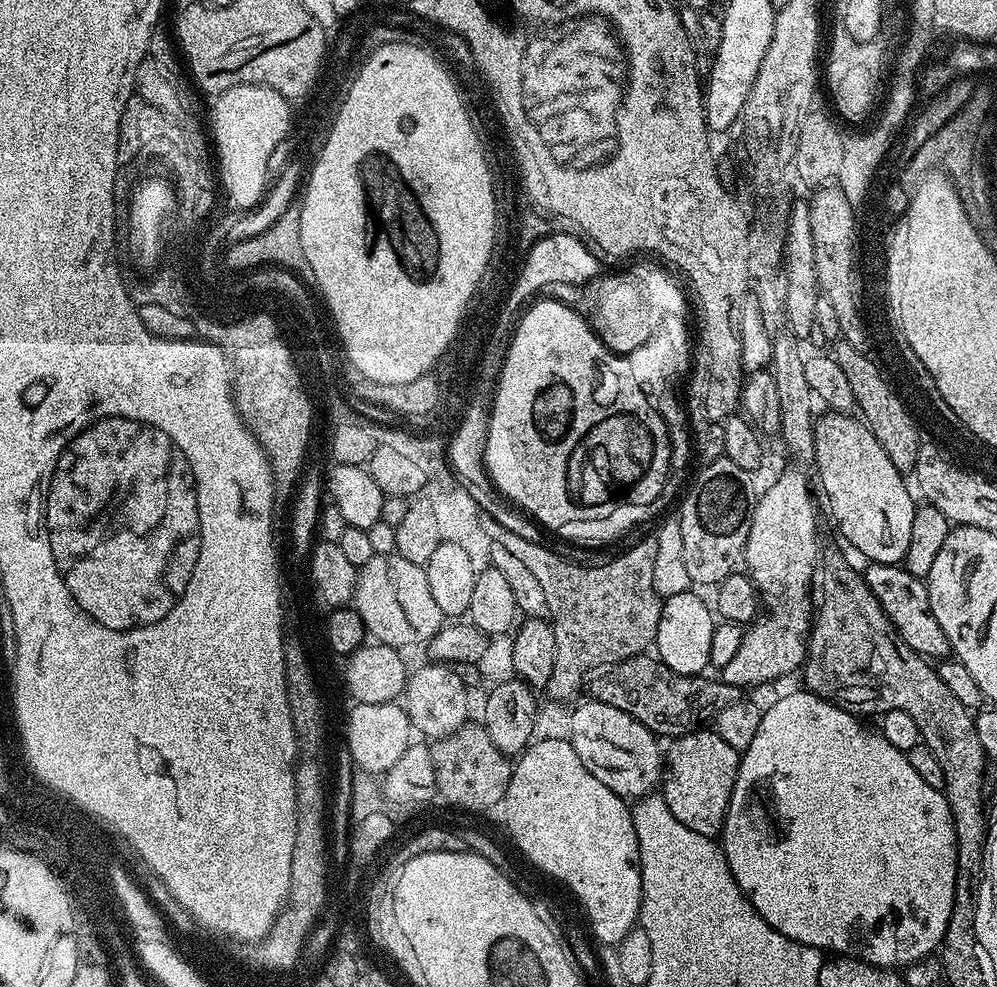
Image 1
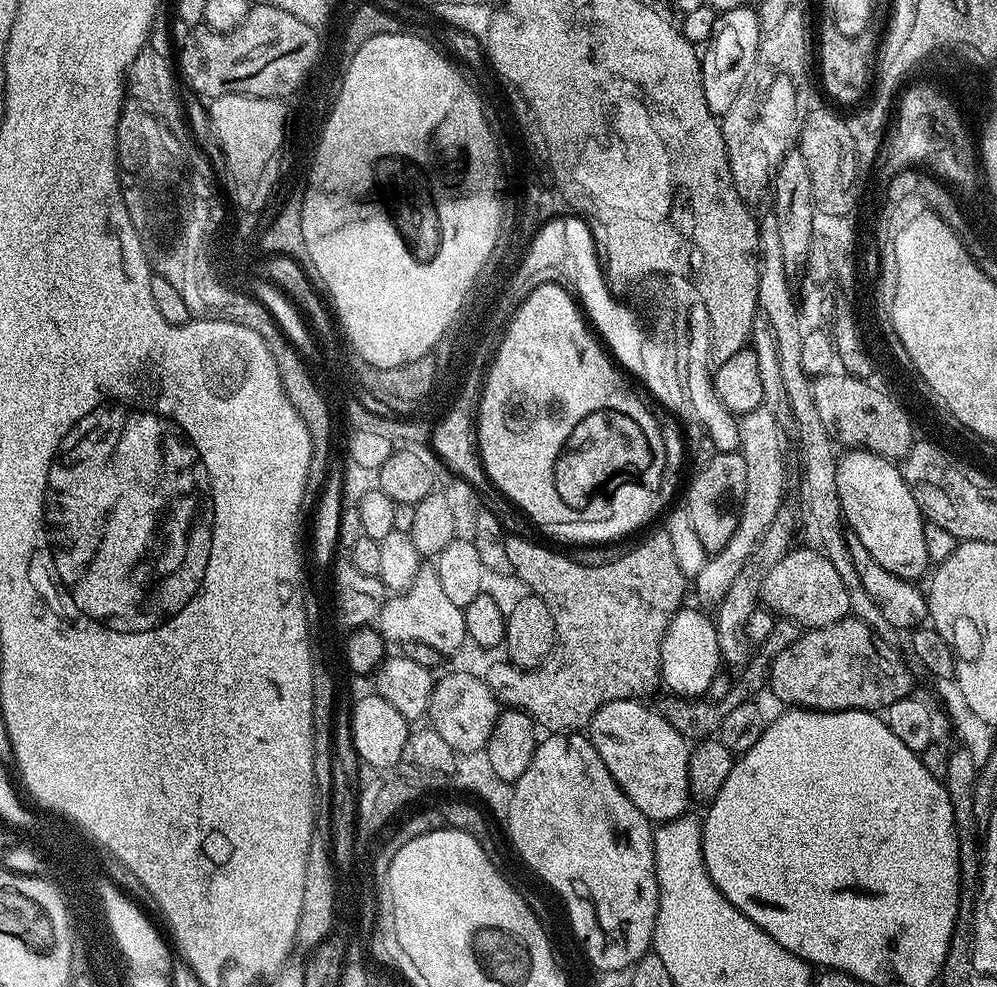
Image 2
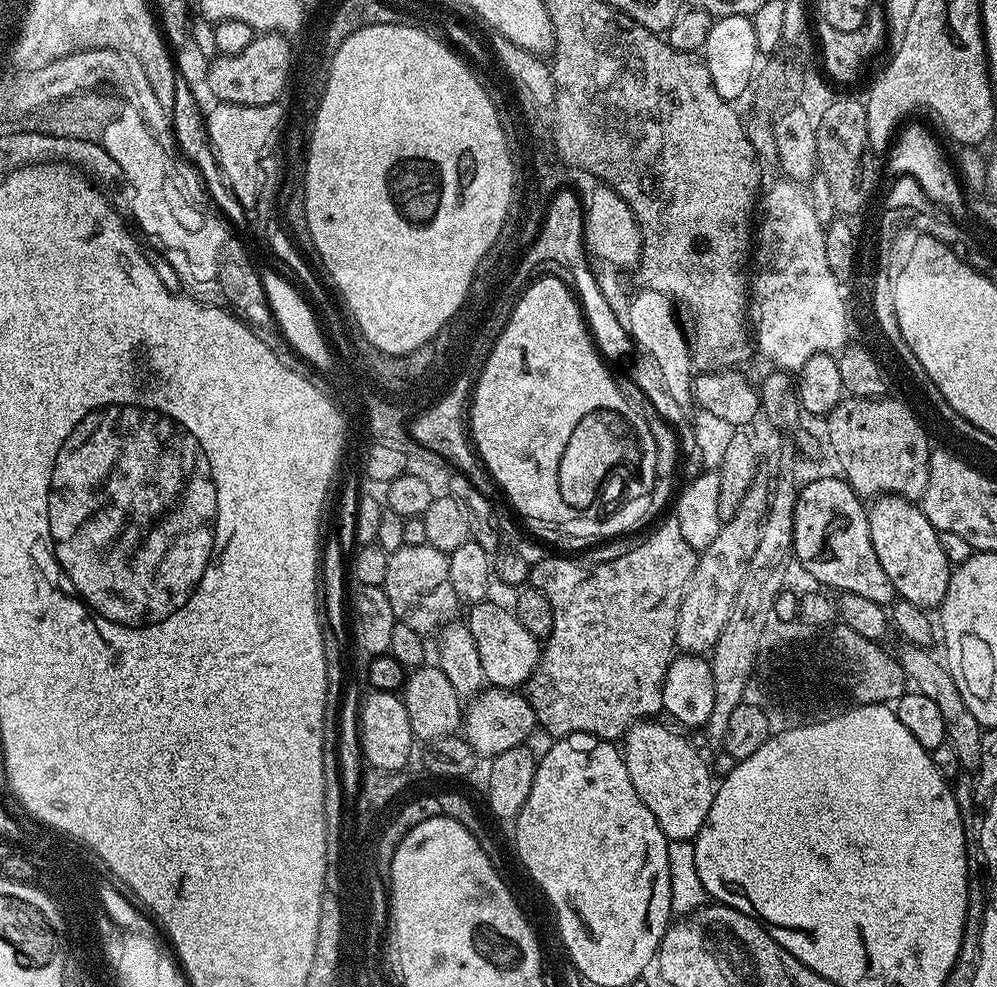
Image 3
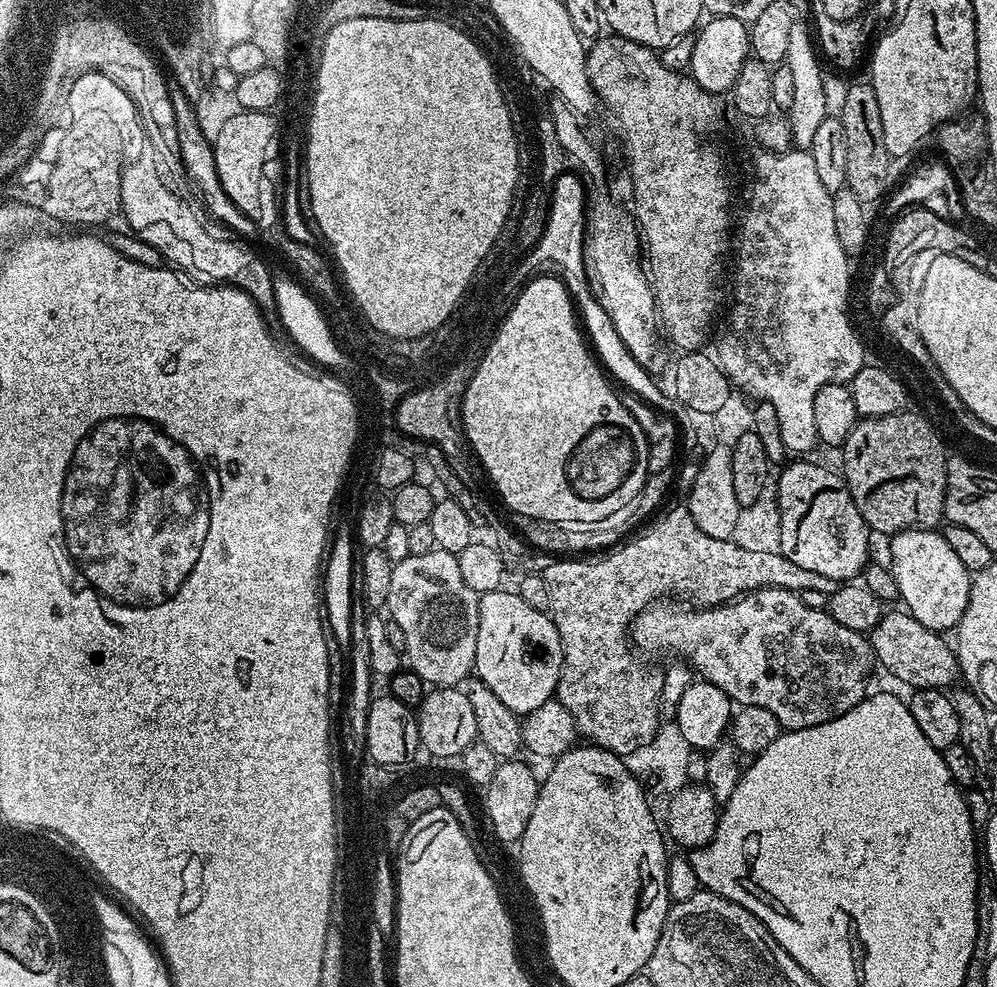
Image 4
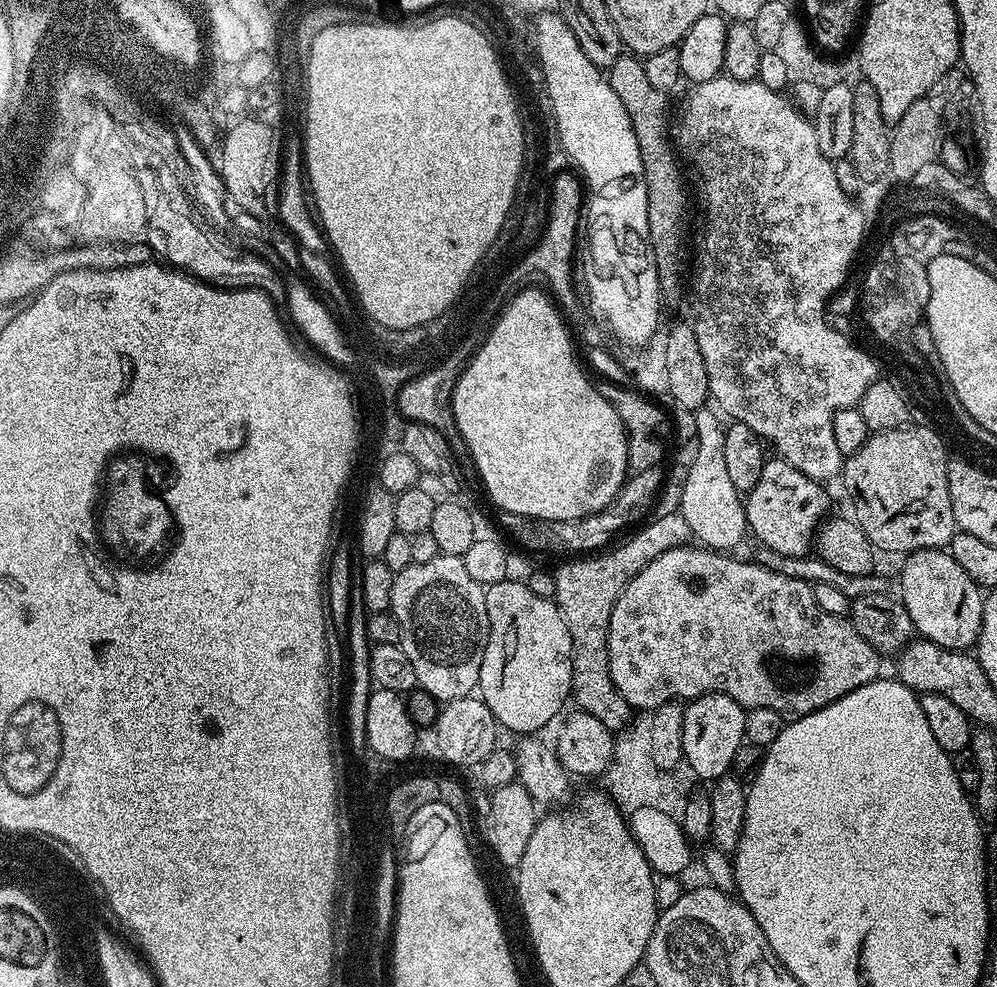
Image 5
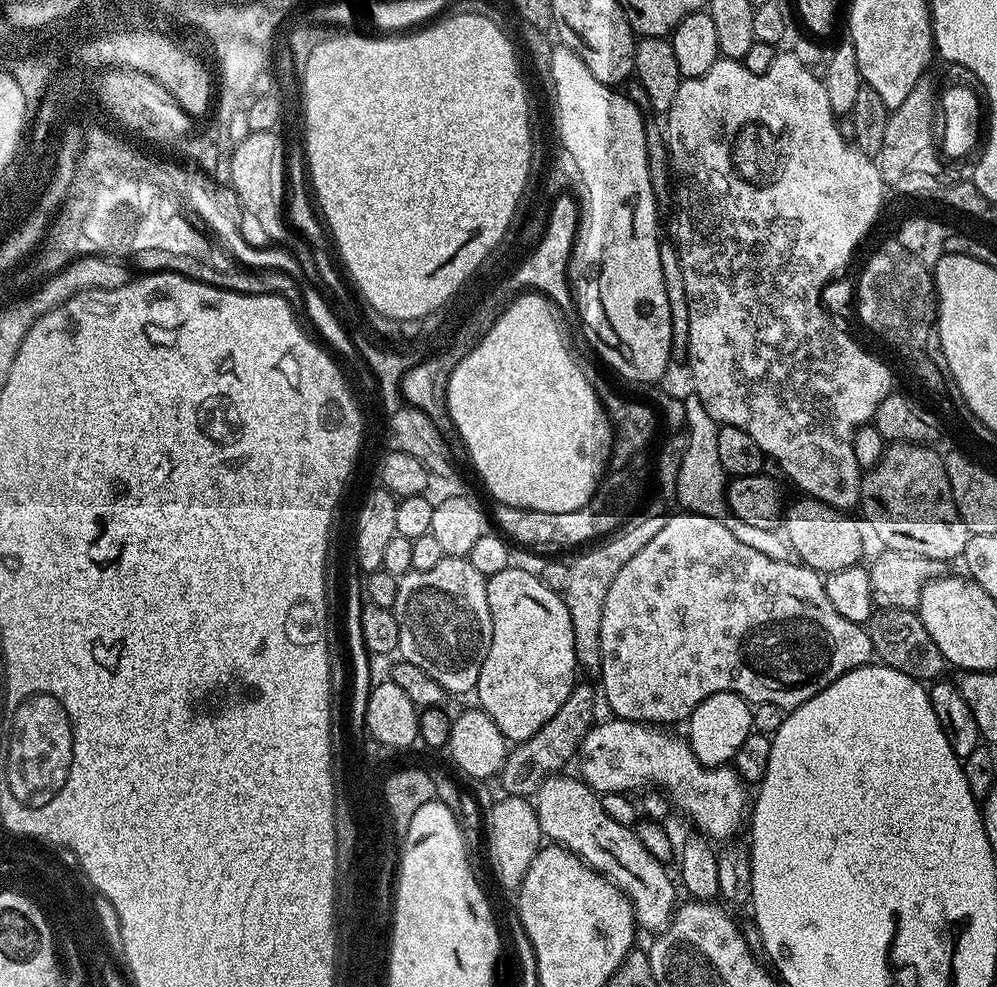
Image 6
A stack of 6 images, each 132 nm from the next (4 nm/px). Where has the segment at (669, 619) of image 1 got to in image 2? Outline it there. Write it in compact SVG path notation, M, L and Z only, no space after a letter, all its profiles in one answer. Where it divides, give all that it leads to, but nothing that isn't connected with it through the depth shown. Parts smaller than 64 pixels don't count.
M681 607L680 611L674 614L662 638L660 674L663 687L668 687L667 691L671 695L700 698L711 689L714 678L721 675L722 659L713 617L688 607Z

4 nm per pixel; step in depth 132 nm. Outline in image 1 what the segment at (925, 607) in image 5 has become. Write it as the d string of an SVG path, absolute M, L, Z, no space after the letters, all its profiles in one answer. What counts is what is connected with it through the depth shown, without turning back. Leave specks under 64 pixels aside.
M829 411L815 421L816 458L820 484L828 495L840 532L873 564L900 564L910 546L918 505L906 494L905 477L882 450L878 438L855 415Z

